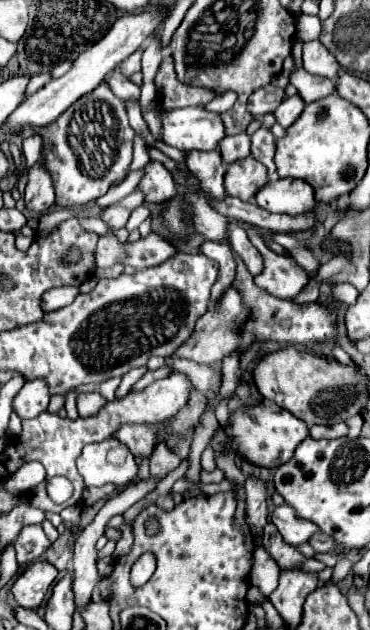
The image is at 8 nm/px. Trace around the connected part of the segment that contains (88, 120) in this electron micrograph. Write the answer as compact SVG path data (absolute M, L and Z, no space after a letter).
M104 84L82 96L56 122L44 128L24 128L22 136L28 138L30 134L44 138L42 156L54 178L56 204L64 208L84 206L104 196L114 180L126 176L132 162L134 130L128 124L124 102Z

